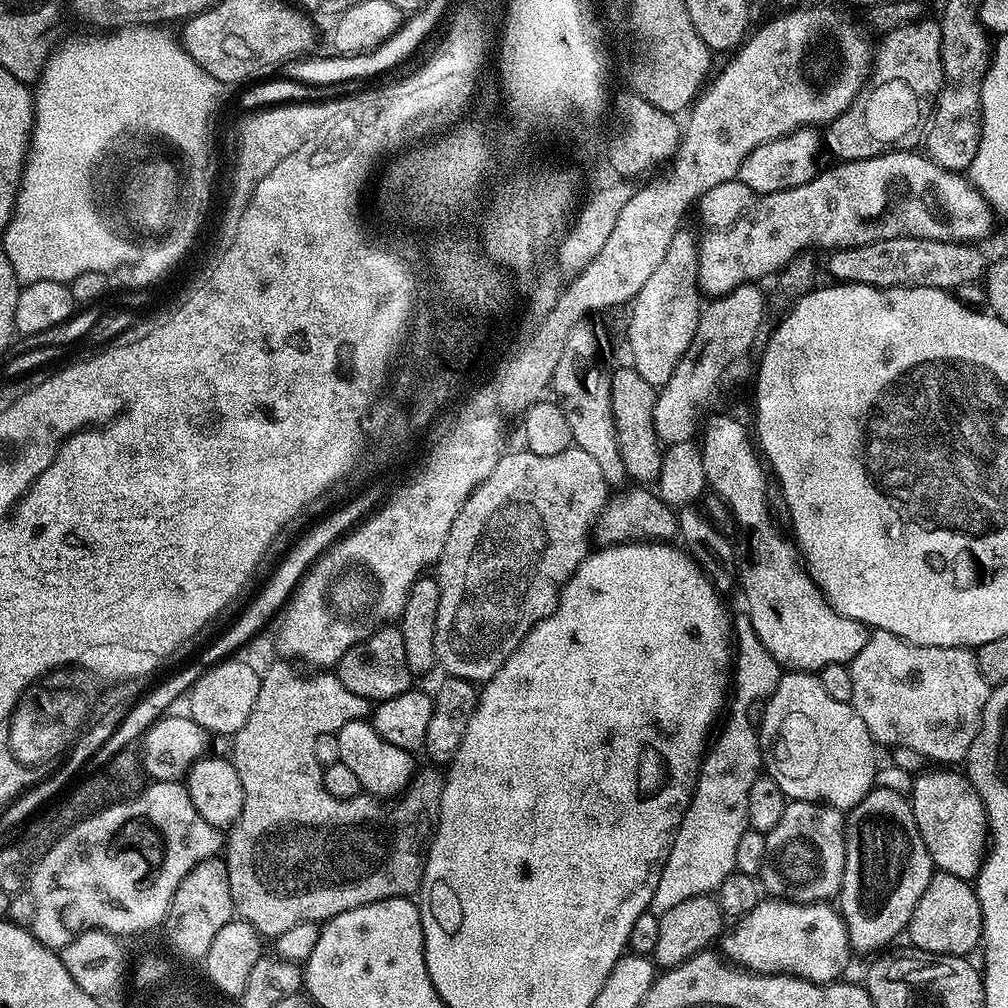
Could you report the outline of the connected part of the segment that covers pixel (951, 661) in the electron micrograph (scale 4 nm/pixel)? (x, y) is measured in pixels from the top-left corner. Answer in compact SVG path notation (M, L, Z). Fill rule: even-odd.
M873 631L866 646L858 650L850 662L854 678L852 709L866 722L877 745L888 744L889 749L910 746L929 761L941 760L941 765L956 766L967 757L970 746L980 729L982 710L988 701L990 686L978 670L975 655L967 648L939 648L911 644L889 632Z

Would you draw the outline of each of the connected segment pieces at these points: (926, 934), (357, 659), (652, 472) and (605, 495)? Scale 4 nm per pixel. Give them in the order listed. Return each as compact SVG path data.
M933 871L930 886L926 886L922 898L918 898L918 906L914 906L914 914L906 929L906 936L921 953L928 952L932 956L963 956L977 951L984 935L984 915L976 897L975 887L969 881L958 878L954 874Z
M385 626L379 628L370 638L361 644L355 644L334 665L334 674L351 690L370 702L389 700L398 694L409 691L413 687L414 674L410 666L406 666L406 650L402 643L402 634L399 627Z
M632 366L616 368L611 373L610 402L612 403L614 426L616 427L618 446L625 463L627 475L633 481L648 486L660 476L662 445L656 436L654 424L654 406L657 389L646 382Z
M573 446L562 450L562 454L546 454L545 456L527 450L519 451L512 452L509 456L508 453L501 455L494 470L490 470L486 479L472 491L470 498L462 506L462 510L458 510L458 518L454 518L454 526L450 526L450 534L446 534L446 546L442 546L440 559L434 565L434 578L440 587L438 626L434 626L434 654L437 665L441 669L444 667L448 676L483 682L489 680L494 674L498 674L506 658L514 654L514 650L522 642L522 638L526 638L528 631L539 620L545 620L556 608L564 584L574 574L574 570L578 570L578 566L590 551L590 529L610 499L610 487L602 476L601 467L590 458L590 454L586 454L585 450Z

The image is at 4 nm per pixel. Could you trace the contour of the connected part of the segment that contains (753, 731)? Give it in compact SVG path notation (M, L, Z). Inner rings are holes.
M746 614L737 615L734 620L734 699L720 737L718 732L702 762L692 801L676 832L674 846L670 846L670 858L666 858L666 866L662 866L662 878L658 878L654 898L648 903L648 911L655 916L666 914L666 910L678 906L678 902L686 902L686 898L715 893L724 879L736 871L738 838L749 831L746 798L750 786L762 774L760 734L754 720L748 717L748 707L752 700L763 701L771 696L781 675L780 664L774 654L762 646L754 622L750 622Z

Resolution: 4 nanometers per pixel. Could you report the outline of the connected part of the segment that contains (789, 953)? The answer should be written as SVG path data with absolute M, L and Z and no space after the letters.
M764 898L758 906L754 906L754 910L739 917L733 924L736 925L733 928L731 925L718 940L721 948L719 951L733 965L749 972L801 976L811 984L830 984L843 977L840 975L848 964L848 952L850 953L848 932L845 930L843 916L831 903L794 904L779 898Z

